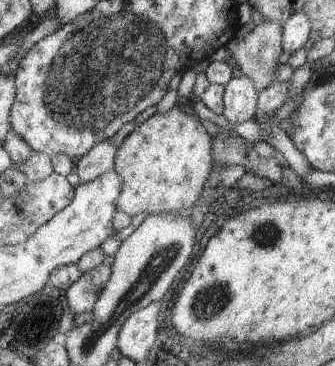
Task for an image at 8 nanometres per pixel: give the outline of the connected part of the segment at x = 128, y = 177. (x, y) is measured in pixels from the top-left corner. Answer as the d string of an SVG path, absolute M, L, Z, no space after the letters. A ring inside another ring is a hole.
M175 106L166 114L155 113L140 126L136 125L116 157L114 169L123 176L118 211L130 217L139 212L172 214L193 206L207 186L212 170L212 136L208 136L196 116L188 116Z

